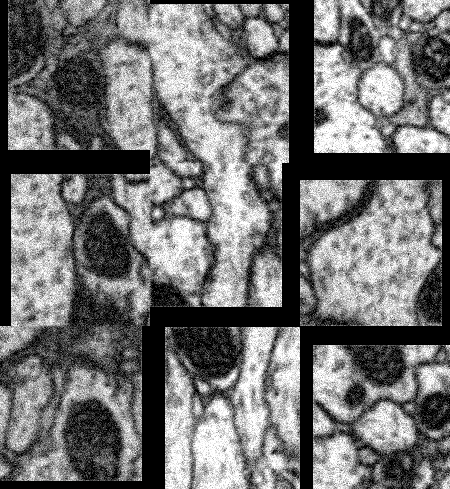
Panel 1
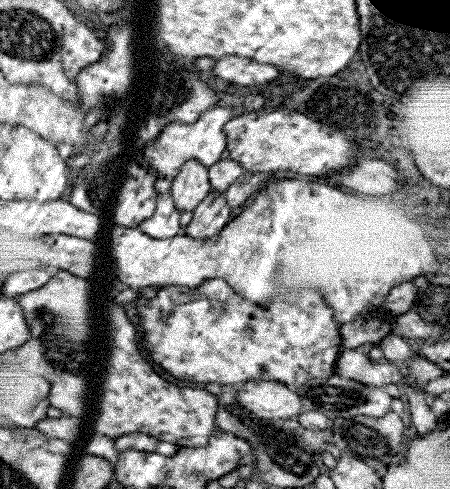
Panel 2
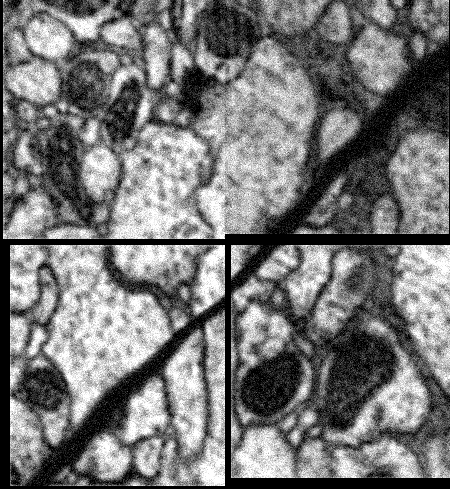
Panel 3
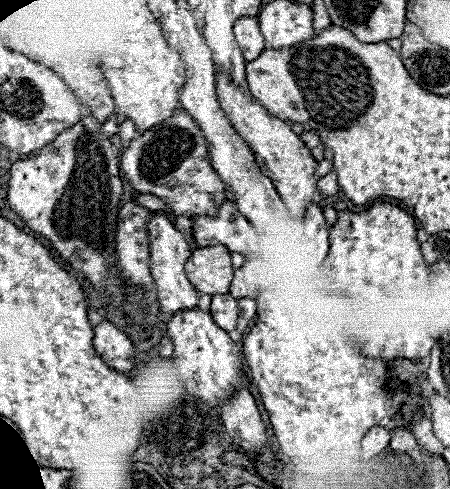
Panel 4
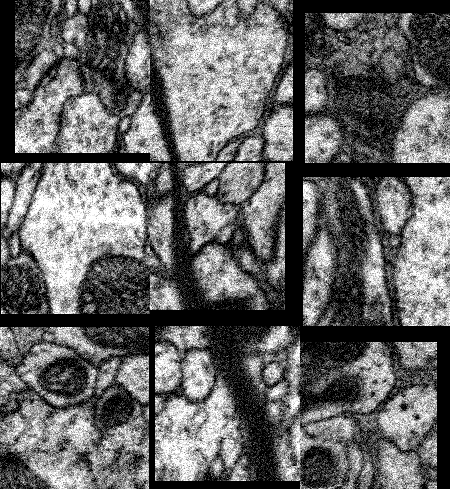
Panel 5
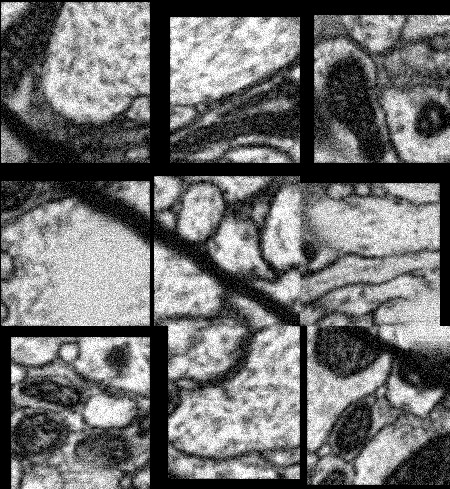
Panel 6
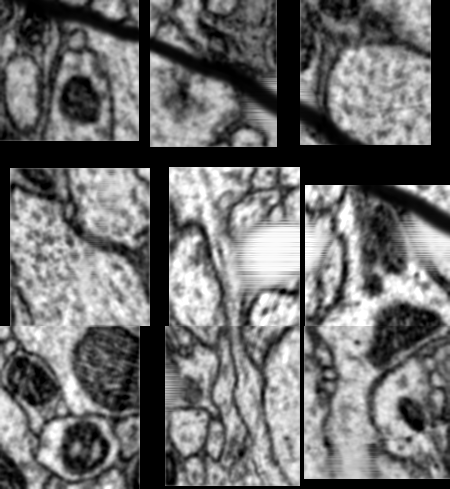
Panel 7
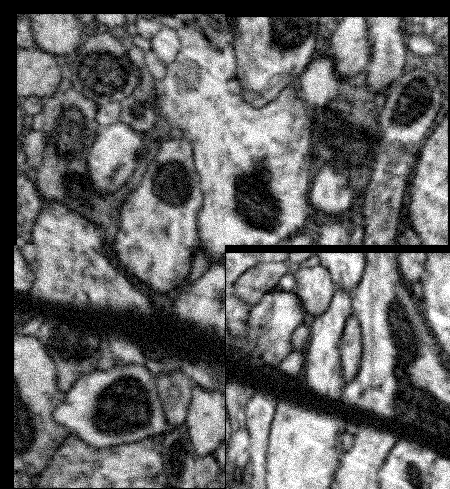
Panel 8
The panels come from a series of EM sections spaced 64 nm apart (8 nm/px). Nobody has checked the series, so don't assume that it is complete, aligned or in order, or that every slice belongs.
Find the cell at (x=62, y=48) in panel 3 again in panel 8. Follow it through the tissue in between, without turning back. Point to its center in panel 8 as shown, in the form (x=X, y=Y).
(x=55, y=31)

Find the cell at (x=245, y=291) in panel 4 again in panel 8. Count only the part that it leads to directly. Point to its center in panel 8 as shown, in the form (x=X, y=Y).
(x=258, y=282)

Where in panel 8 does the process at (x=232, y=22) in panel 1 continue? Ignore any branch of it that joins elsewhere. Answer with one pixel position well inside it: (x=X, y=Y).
(x=225, y=63)

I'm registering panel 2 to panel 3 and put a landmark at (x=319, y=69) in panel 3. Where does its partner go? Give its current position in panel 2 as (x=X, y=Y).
(x=421, y=212)

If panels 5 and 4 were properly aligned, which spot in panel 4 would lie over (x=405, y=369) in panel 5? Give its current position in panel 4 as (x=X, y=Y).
(x=2, y=218)

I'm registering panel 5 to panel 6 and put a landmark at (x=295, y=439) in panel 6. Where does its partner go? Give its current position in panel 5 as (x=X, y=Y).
(x=40, y=193)

